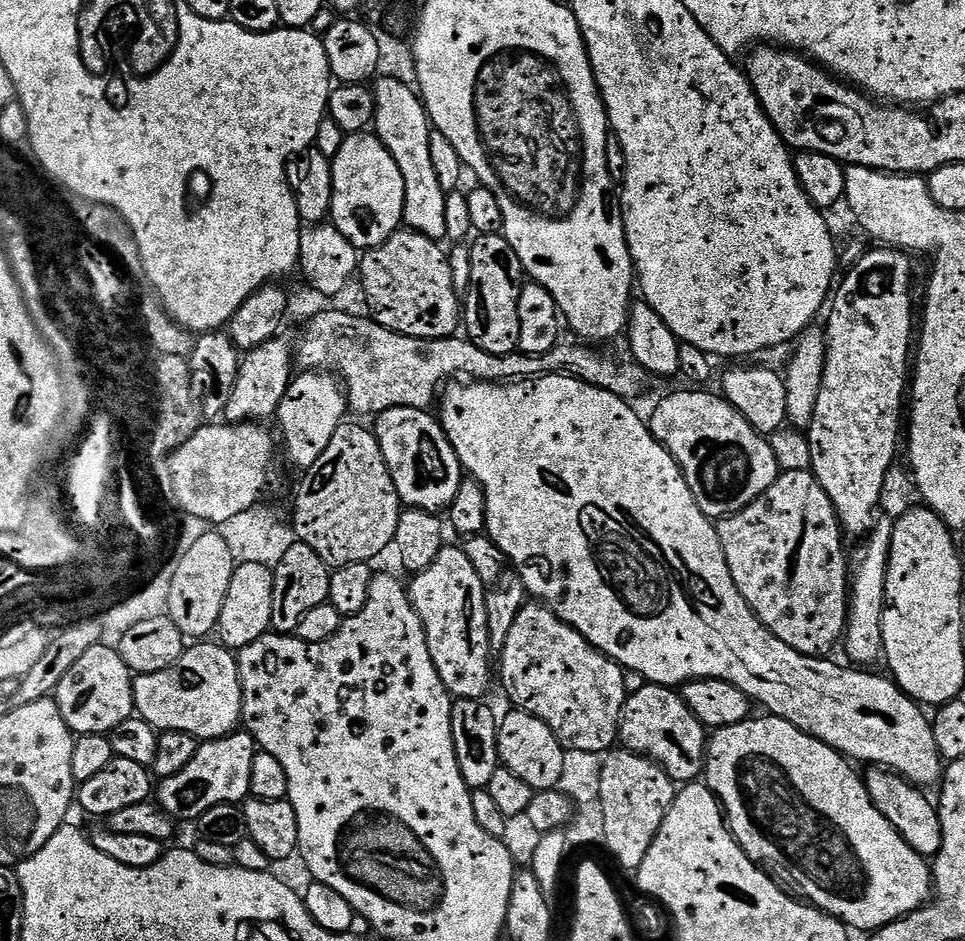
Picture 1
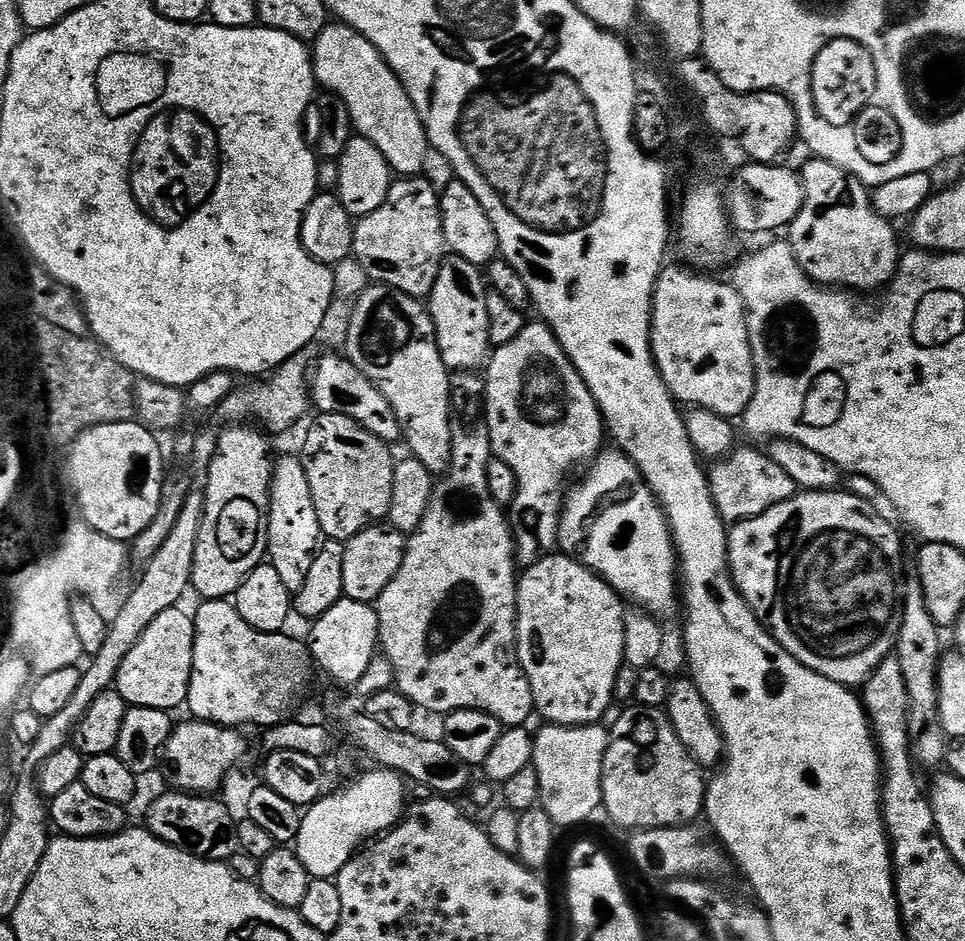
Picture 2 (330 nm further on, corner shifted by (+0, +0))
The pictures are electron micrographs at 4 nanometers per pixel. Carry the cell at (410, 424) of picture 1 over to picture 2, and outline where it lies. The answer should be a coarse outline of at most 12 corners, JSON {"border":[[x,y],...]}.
{"border":[[326,355],[310,372],[317,413],[346,414],[379,440],[399,441],[386,394]]}

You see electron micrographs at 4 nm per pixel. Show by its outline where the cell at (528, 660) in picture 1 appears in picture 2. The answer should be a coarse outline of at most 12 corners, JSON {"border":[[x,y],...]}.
{"border":[[563,554],[523,569],[516,653],[549,724],[600,724],[625,601]]}

